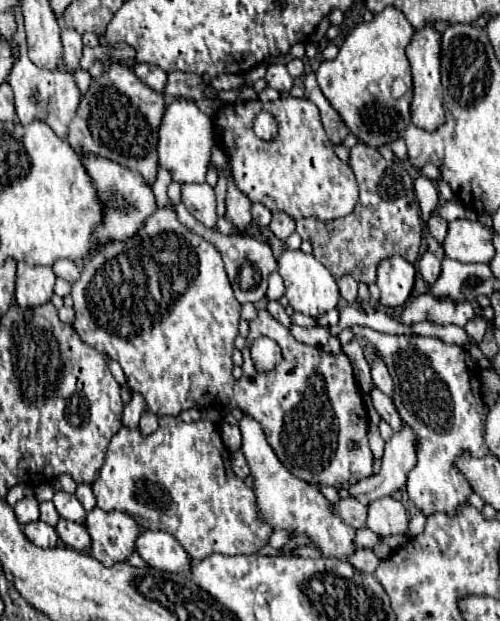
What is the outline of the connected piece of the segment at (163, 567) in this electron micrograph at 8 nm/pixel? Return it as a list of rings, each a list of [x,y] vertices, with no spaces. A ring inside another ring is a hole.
[[[143,531],[137,539],[137,553],[157,571],[191,573],[191,555],[165,531]]]

